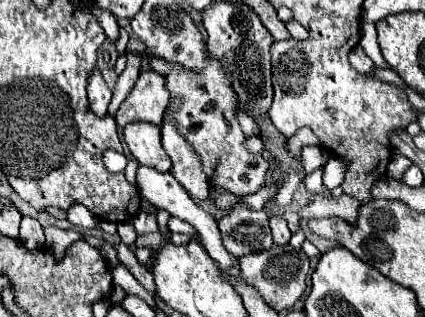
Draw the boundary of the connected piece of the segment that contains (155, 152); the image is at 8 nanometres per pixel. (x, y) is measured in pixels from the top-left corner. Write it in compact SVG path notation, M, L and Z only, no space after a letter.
M129 123L123 129L123 137L139 165L147 165L157 171L171 169L171 161L161 147L161 129L157 125Z

